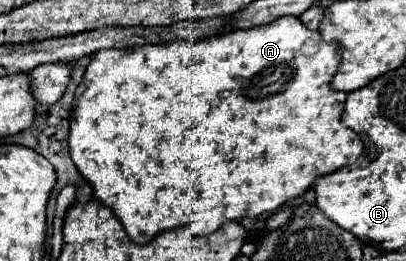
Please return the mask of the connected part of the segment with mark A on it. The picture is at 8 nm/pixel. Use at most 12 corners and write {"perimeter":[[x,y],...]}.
{"perimeter":[[300,18],[100,50],[68,138],[134,242],[358,160]]}

